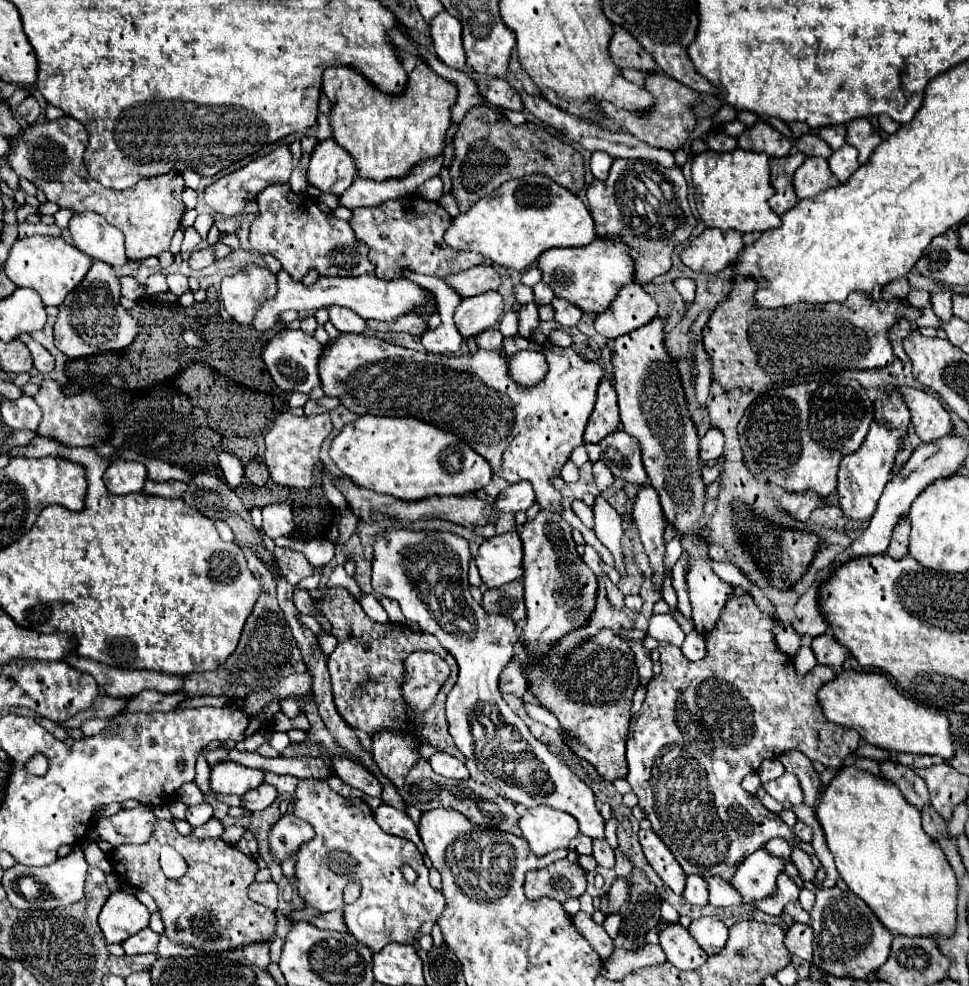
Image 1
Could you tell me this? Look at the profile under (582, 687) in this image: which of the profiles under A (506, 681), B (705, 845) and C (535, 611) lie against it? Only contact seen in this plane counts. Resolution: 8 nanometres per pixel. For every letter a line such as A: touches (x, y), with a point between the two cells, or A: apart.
A: touches (524, 674)
B: touches (625, 747)
C: touches (543, 656)

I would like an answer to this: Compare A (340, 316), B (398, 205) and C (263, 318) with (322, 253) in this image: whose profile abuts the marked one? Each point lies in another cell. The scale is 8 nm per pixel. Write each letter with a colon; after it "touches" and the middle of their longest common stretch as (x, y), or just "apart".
A: apart
B: touches (363, 243)
C: touches (347, 276)

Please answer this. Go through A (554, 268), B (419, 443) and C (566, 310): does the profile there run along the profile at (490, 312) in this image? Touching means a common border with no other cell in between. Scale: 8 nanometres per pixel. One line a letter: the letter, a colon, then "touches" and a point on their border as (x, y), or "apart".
A: apart
B: apart
C: apart

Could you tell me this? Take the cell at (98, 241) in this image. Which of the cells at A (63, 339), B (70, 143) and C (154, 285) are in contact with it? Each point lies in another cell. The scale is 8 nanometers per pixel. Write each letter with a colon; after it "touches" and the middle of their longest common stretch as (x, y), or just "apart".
A: touches (104, 262)
B: touches (111, 225)
C: apart

